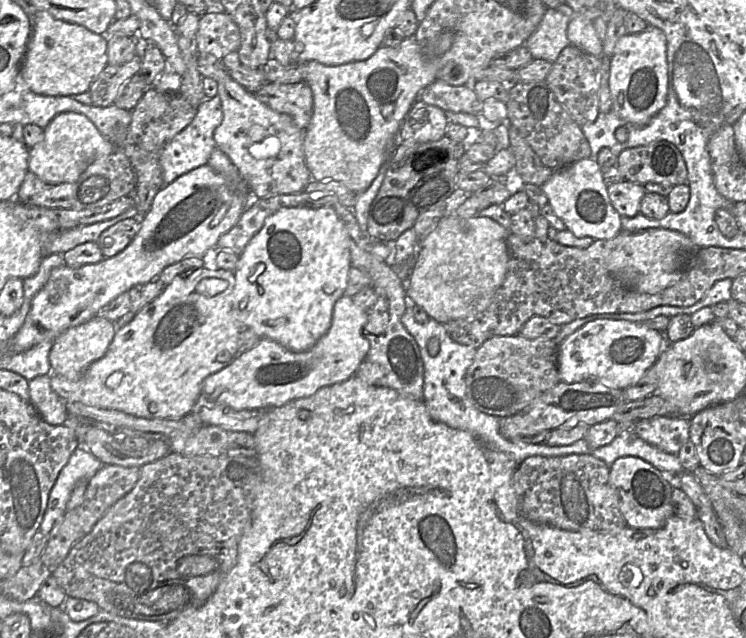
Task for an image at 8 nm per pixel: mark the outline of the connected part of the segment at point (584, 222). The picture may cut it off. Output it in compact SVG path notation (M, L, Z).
M588 157L565 168L553 171L551 177L541 186L554 213L565 224L566 230L576 237L591 237L595 240L610 239L621 230L621 215L613 207L607 192L601 167Z

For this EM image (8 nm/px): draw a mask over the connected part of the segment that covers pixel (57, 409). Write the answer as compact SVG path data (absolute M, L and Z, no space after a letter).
M39 376L29 382L29 403L40 418L52 426L64 426L69 417L66 402L52 390L50 376Z

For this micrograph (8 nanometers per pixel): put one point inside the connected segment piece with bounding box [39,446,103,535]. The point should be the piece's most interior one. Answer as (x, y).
(82, 465)

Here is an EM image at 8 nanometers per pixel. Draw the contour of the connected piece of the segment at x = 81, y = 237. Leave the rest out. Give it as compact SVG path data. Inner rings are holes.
M130 210L111 220L59 231L46 242L51 243L51 253L63 254L84 243L96 242L101 233L109 227L112 227L126 219L138 219L137 217L140 217L137 210Z

